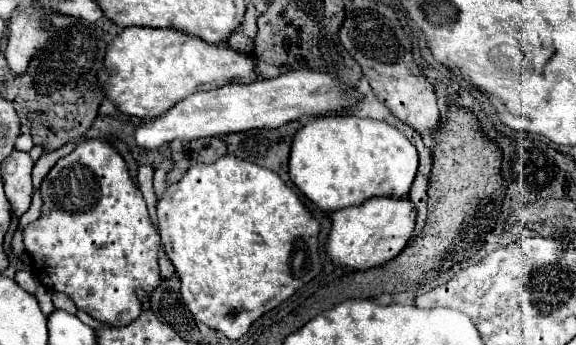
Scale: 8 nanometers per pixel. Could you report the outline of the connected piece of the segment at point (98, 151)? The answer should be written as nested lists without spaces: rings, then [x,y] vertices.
[[[87,139],[77,145],[67,157],[59,159],[41,183],[43,215],[29,223],[23,231],[25,249],[31,257],[37,255],[37,279],[49,291],[67,293],[77,309],[89,313],[93,319],[111,325],[125,327],[133,323],[141,313],[141,301],[135,291],[141,287],[147,293],[159,283],[157,253],[161,249],[159,233],[151,225],[141,191],[135,187],[125,159],[115,147],[101,139]]]

